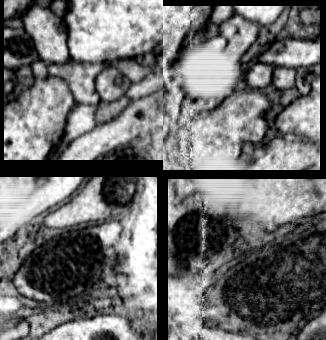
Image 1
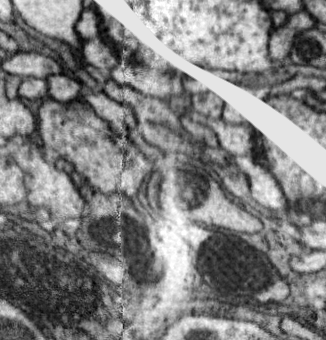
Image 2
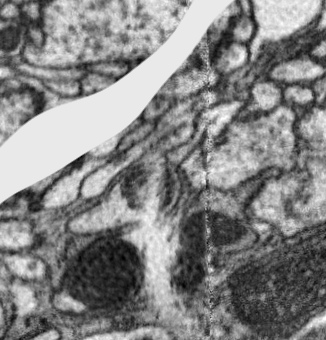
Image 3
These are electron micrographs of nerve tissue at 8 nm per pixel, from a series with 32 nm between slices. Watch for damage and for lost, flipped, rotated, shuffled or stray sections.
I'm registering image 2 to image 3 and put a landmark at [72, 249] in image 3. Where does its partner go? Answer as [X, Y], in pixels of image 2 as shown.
[258, 247]

